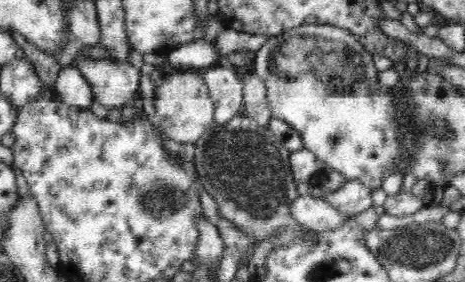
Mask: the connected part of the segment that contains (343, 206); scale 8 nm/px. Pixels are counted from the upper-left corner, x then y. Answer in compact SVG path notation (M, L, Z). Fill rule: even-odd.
M346 178L342 188L324 195L324 200L335 206L341 213L355 216L373 205L371 188L365 183Z

